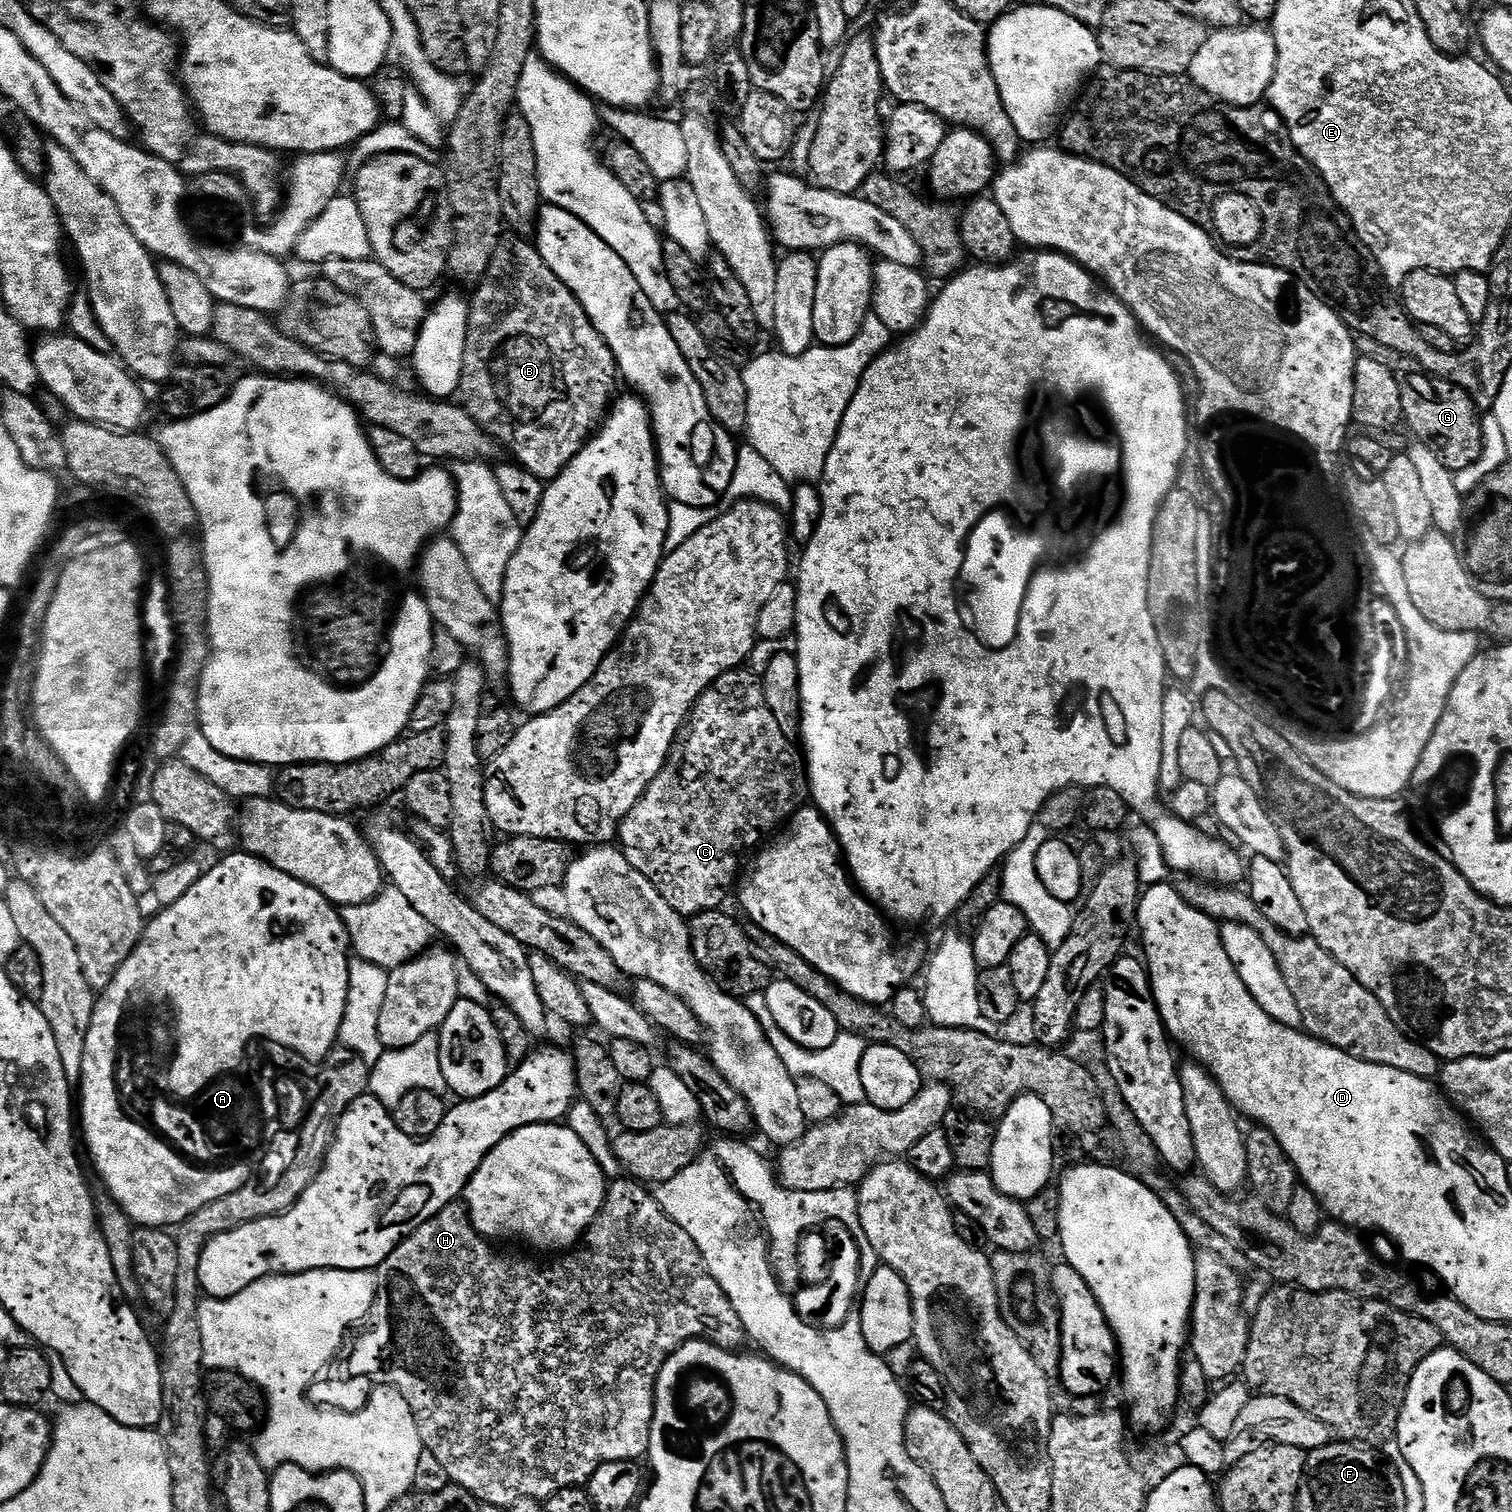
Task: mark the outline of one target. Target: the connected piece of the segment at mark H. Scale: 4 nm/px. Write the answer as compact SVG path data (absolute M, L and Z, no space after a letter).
M616 1178L607 1185L604 1194L604 1205L600 1207L600 1213L596 1215L592 1225L584 1233L582 1243L571 1250L565 1251L559 1258L553 1259L556 1260L553 1264L535 1264L534 1261L523 1260L520 1256L503 1256L502 1253L495 1252L492 1248L495 1247L474 1230L472 1220L468 1217L467 1207L463 1203L453 1202L442 1210L438 1210L438 1214L434 1214L434 1218L430 1218L425 1224L418 1226L418 1230L414 1230L414 1234L410 1234L405 1238L375 1268L376 1293L374 1294L374 1302L372 1303L370 1313L372 1325L361 1334L360 1341L356 1344L356 1349L354 1347L351 1349L348 1358L348 1361L352 1363L352 1369L357 1378L367 1378L377 1381L381 1385L396 1388L398 1393L406 1398L406 1406L410 1406L410 1410L414 1414L414 1422L418 1426L420 1441L424 1443L425 1449L432 1451L434 1456L438 1458L438 1461L442 1462L442 1467L446 1470L449 1481L458 1485L459 1488L466 1489L467 1492L474 1493L481 1505L488 1506L488 1504L493 1504L496 1508L508 1510L511 1509L513 1502L520 1499L521 1496L544 1502L547 1501L549 1496L557 1496L557 1494L567 1488L580 1488L587 1485L588 1480L594 1474L594 1470L598 1470L598 1466L602 1466L606 1462L618 1462L619 1460L643 1461L647 1457L648 1447L650 1446L650 1430L652 1429L654 1402L656 1401L656 1379L662 1370L662 1366L670 1358L670 1354L674 1354L686 1342L691 1340L705 1340L719 1348L731 1348L733 1350L739 1349L741 1347L740 1343L745 1343L746 1333L742 1322L738 1318L734 1306L730 1306L730 1298L726 1298L722 1286L718 1286L718 1282L714 1282L714 1278L708 1273L708 1267L704 1265L704 1259L694 1242L694 1238L690 1238L690 1234L686 1234L686 1230L682 1230L682 1226L678 1226L663 1212L659 1202L656 1201L655 1195L645 1185L631 1178Z

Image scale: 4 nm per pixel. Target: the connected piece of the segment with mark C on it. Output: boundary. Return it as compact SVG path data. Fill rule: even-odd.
M744 671L722 674L703 692L687 721L684 745L682 740L678 754L669 759L658 778L650 782L634 810L630 810L620 823L618 847L630 866L646 874L658 894L662 894L672 909L685 918L700 912L717 911L727 898L732 883L734 888L741 875L740 863L744 855L751 848L759 849L769 837L779 833L793 814L805 807L810 796L801 749L782 734L770 706L766 706L763 679L757 673L755 676Z

